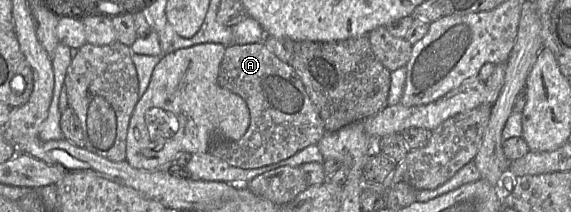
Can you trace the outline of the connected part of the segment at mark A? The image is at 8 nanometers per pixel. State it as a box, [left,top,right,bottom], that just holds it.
[210,42,326,169]

